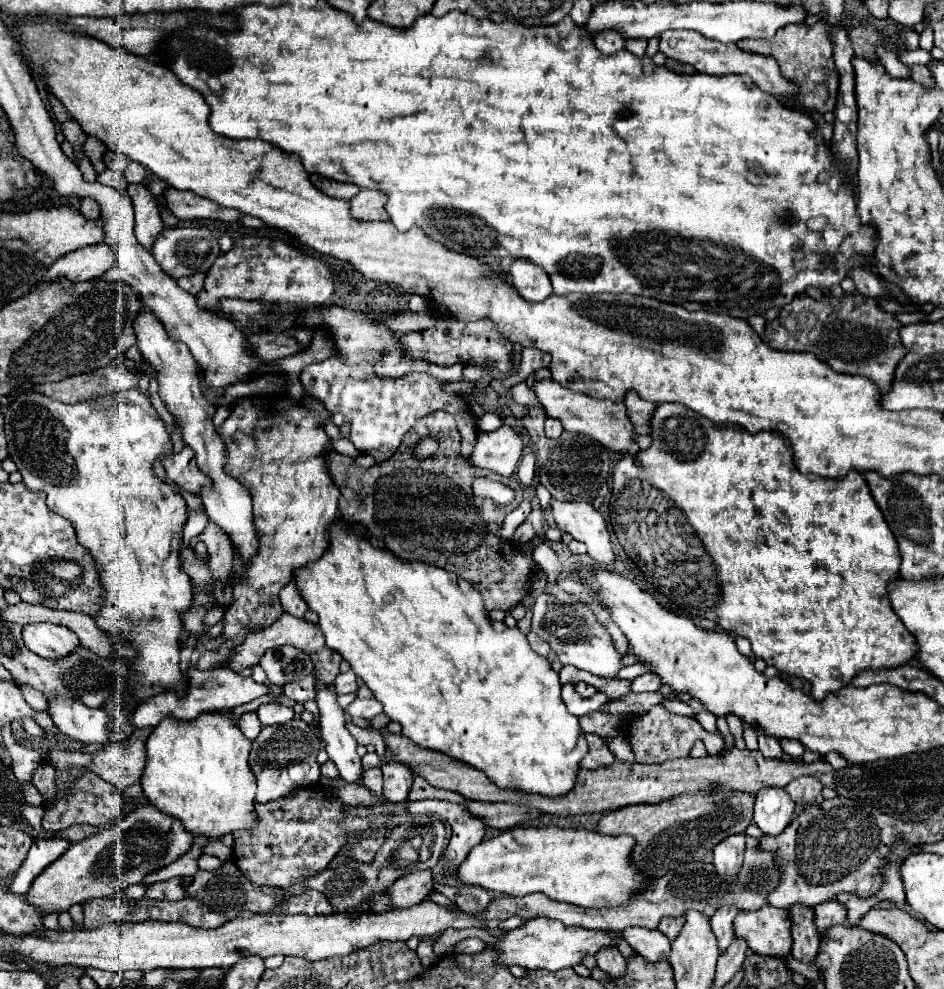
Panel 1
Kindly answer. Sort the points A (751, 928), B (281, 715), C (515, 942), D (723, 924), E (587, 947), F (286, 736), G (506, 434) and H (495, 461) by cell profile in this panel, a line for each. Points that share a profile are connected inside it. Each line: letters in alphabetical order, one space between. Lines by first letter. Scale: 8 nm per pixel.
A
B
C E
D
F
G H

